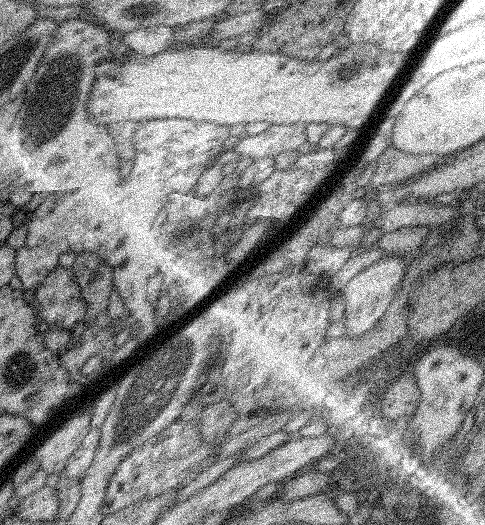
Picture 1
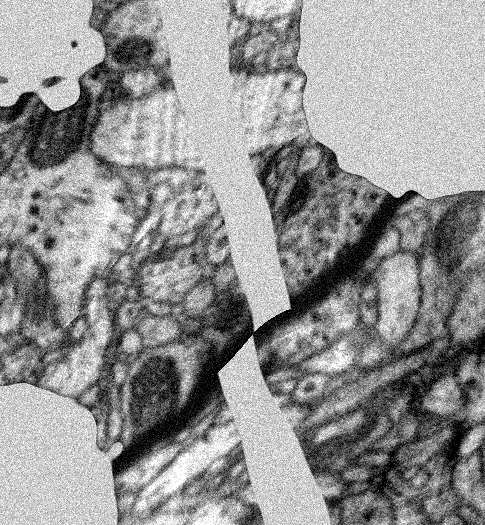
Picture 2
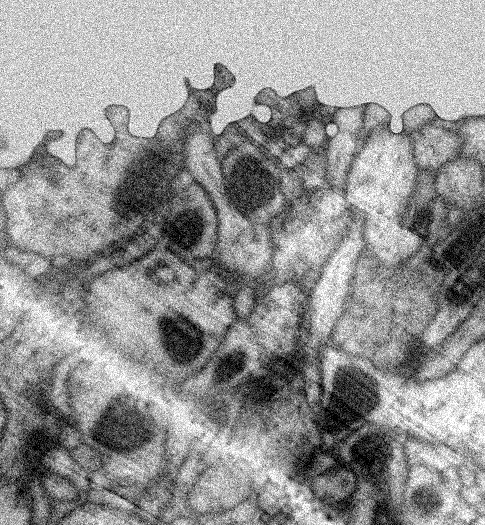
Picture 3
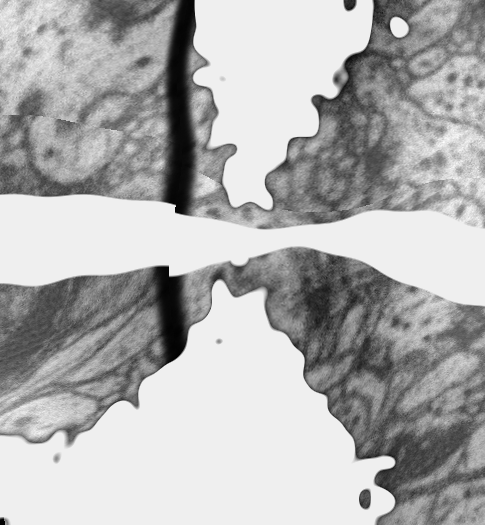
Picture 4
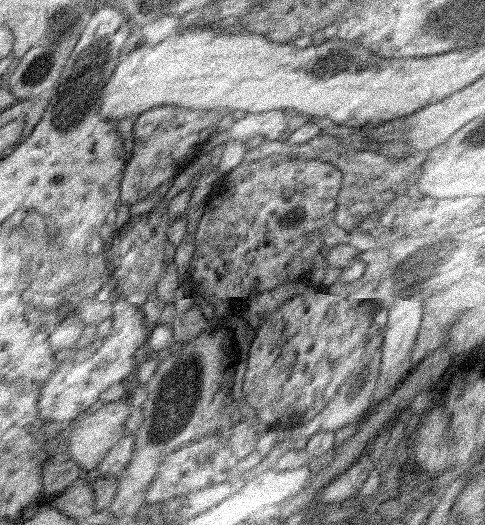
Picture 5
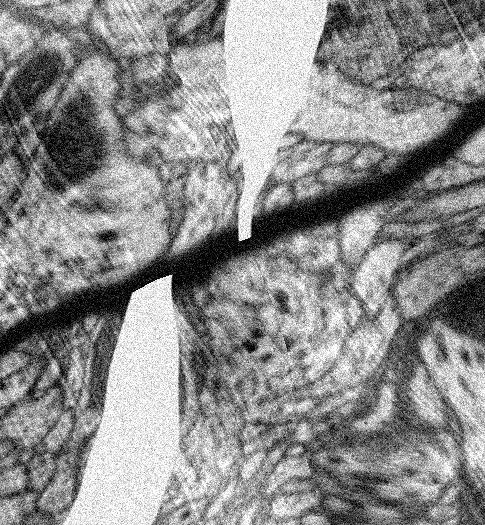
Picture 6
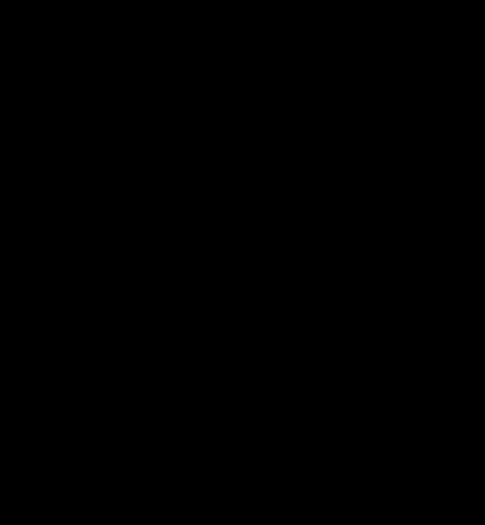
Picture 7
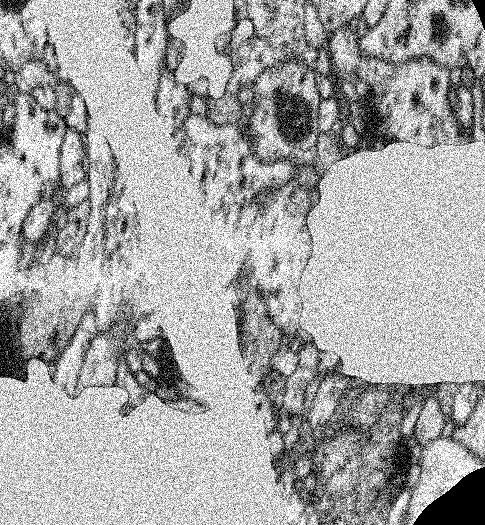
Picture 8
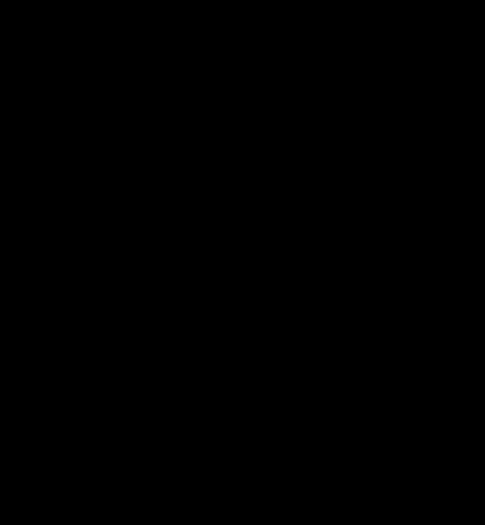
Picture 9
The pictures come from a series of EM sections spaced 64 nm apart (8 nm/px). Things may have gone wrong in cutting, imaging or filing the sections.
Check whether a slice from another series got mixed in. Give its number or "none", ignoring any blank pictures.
3

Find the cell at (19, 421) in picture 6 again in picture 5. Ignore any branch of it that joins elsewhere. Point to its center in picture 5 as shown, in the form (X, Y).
(95, 437)

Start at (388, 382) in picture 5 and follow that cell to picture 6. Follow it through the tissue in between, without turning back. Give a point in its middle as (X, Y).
(374, 280)

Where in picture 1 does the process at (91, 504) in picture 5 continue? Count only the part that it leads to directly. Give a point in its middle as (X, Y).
(45, 507)

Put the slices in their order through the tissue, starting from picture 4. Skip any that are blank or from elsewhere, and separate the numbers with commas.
4, 8, 6, 1, 2, 5

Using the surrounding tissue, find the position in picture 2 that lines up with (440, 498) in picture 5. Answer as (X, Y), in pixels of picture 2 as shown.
(463, 441)

